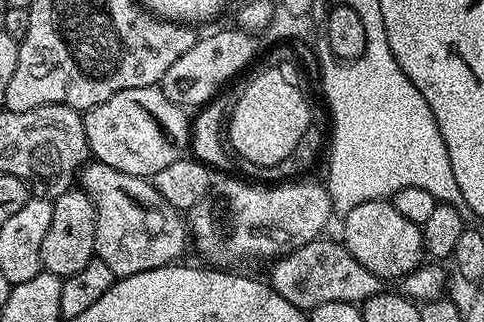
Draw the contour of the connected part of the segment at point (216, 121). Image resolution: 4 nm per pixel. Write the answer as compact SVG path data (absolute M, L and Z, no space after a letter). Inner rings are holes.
M222 91L209 102L196 110L195 116L191 121L191 153L198 161L209 166L210 170L217 171L222 169L225 175L240 175L253 183L285 183L290 179L300 178L317 161L317 156L321 153L321 129L317 123L310 123L307 131L303 131L303 139L299 139L299 147L291 151L287 159L283 159L274 165L260 165L251 163L243 159L233 149L229 141L229 118L221 117L221 109L225 109L225 91ZM301 173L301 174L300 174Z

